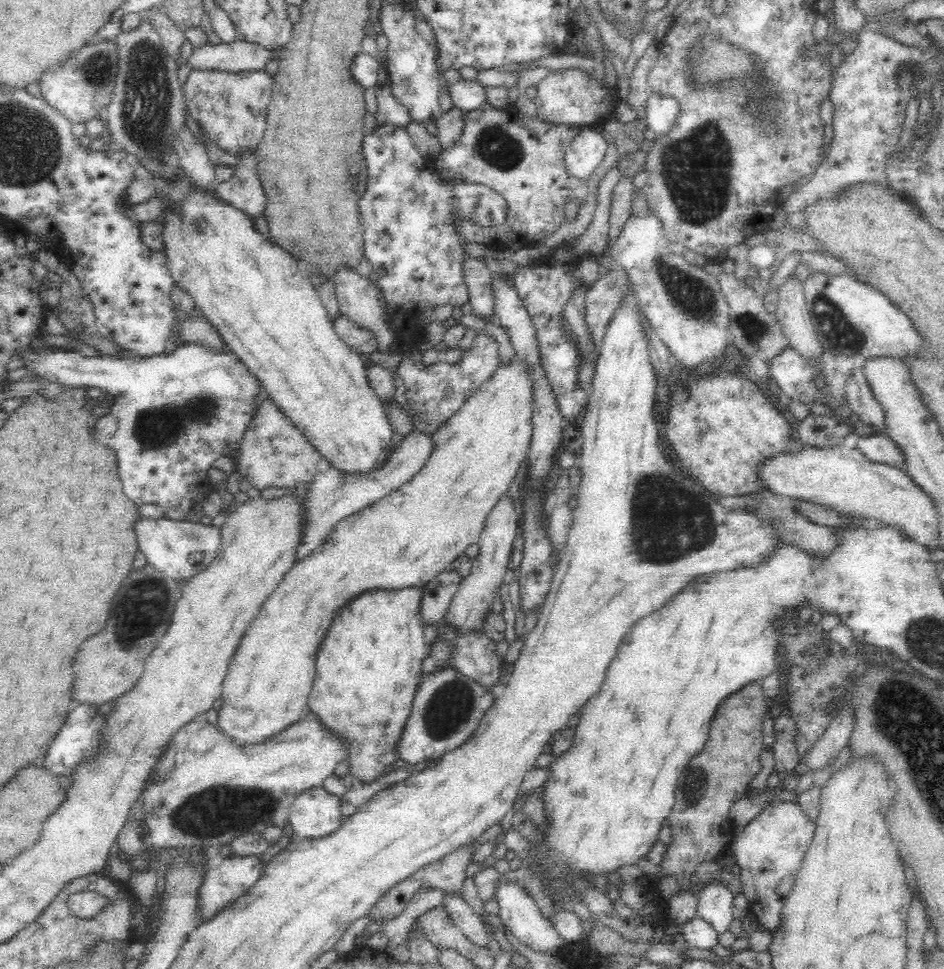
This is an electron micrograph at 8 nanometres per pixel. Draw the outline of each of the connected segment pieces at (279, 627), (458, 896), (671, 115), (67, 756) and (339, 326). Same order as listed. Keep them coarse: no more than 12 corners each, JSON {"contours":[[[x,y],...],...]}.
{"contours":[[[502,364],[417,473],[335,522],[243,634],[218,726],[299,720],[334,620],[478,542],[531,446]],[[461,890],[442,891],[442,908],[466,936],[490,938]],[[649,93],[641,116],[656,135],[678,114],[670,95]],[[94,706],[74,708],[42,758],[70,776],[96,748],[104,720]],[[342,315],[333,325],[367,368],[380,351],[378,331]]]}

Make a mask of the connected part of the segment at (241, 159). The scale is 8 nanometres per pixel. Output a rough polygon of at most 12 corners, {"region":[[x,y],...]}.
{"region":[[258,144],[238,149],[216,187],[252,216],[270,202],[258,174]]}

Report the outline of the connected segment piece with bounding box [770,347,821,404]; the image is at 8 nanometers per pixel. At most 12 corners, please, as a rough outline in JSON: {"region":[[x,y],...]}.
{"region":[[791,348],[770,360],[770,375],[788,397],[821,402],[810,371]]}

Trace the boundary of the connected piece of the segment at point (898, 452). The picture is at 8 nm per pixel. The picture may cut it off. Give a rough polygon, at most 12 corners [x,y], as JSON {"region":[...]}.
{"region":[[886,433],[857,445],[876,462],[901,469],[906,451]]}

